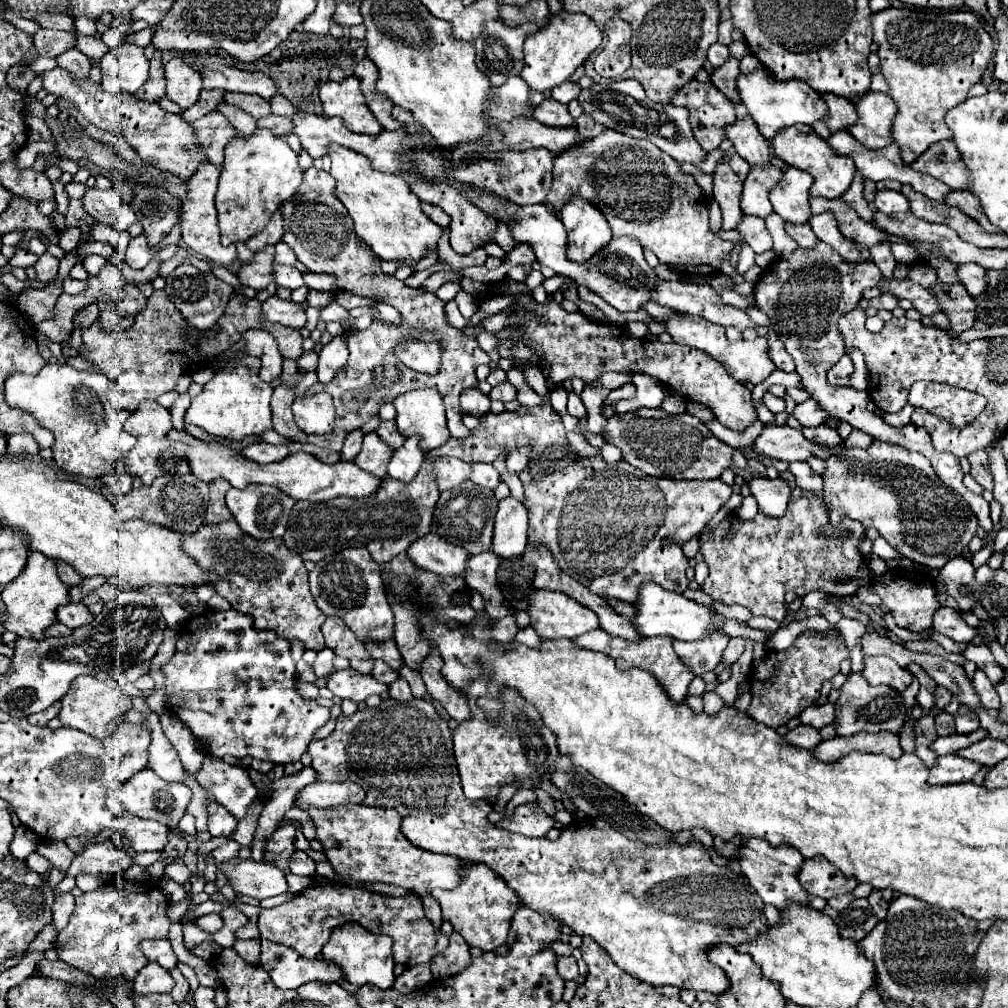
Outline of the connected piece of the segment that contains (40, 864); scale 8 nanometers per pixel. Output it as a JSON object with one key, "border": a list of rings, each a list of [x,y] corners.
{"border":[[[32,853],[32,855],[26,859],[26,865],[28,865],[34,873],[38,873],[44,881],[48,881],[48,873],[50,873],[50,869],[52,869],[52,863],[50,863],[46,857],[42,857],[42,855],[38,855],[38,853]]]}

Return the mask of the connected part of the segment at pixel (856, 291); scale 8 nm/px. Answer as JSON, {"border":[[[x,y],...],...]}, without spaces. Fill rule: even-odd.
{"border":[[[818,243],[818,247],[814,251],[798,249],[790,257],[774,259],[768,265],[768,269],[764,271],[764,275],[756,281],[754,299],[758,303],[758,309],[764,311],[772,319],[772,323],[778,327],[778,331],[786,335],[784,347],[794,357],[796,373],[802,377],[802,383],[804,383],[806,391],[810,393],[810,397],[814,397],[822,409],[826,409],[840,421],[848,421],[854,429],[860,429],[860,431],[872,435],[874,439],[896,443],[910,451],[922,453],[932,463],[936,475],[948,487],[952,487],[954,491],[958,491],[964,497],[964,501],[970,505],[970,509],[978,517],[980,527],[990,537],[994,533],[994,525],[990,519],[988,501],[982,495],[974,495],[972,491],[968,491],[962,485],[964,471],[960,469],[960,463],[952,453],[936,451],[930,443],[930,435],[926,429],[916,427],[912,423],[908,423],[904,427],[892,427],[878,413],[868,411],[870,397],[866,391],[834,387],[826,381],[828,369],[846,353],[846,345],[844,345],[842,333],[838,329],[840,315],[844,315],[846,311],[852,311],[858,305],[858,301],[862,299],[862,291],[874,287],[882,277],[880,269],[870,261],[868,251],[862,247],[860,247],[860,251],[866,257],[866,263],[862,263],[862,265],[844,263],[844,259],[840,259],[840,255],[836,255],[824,243]]]}

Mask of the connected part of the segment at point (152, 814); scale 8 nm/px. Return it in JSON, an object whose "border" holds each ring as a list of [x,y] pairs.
{"border":[[[146,767],[144,771],[140,771],[132,779],[128,779],[124,783],[124,787],[120,787],[118,799],[124,803],[124,807],[130,813],[134,813],[142,819],[154,819],[158,823],[168,825],[170,829],[176,829],[180,817],[184,815],[184,809],[188,807],[188,803],[192,799],[192,791],[184,783],[170,783],[170,781],[160,779],[152,769]]]}

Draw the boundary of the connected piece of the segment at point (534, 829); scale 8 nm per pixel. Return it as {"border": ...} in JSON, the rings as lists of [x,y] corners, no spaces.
{"border":[[[522,805],[508,819],[496,823],[500,829],[520,833],[526,837],[544,837],[554,825],[554,817],[548,817],[538,805]]]}

